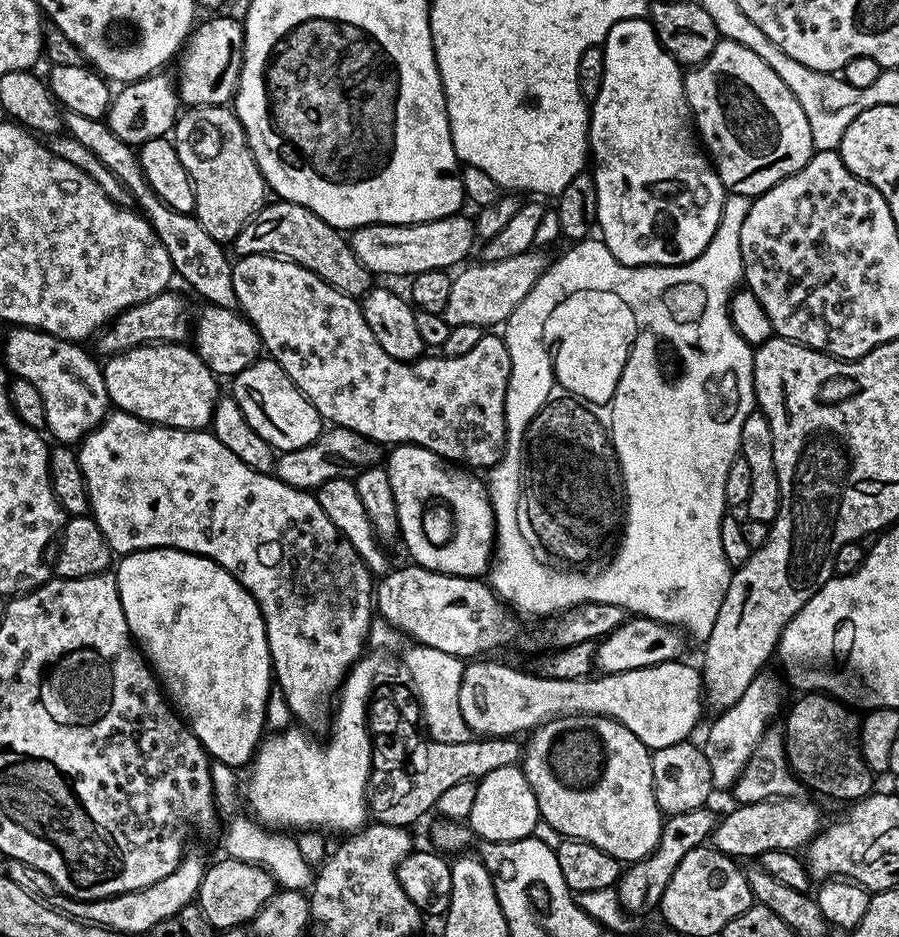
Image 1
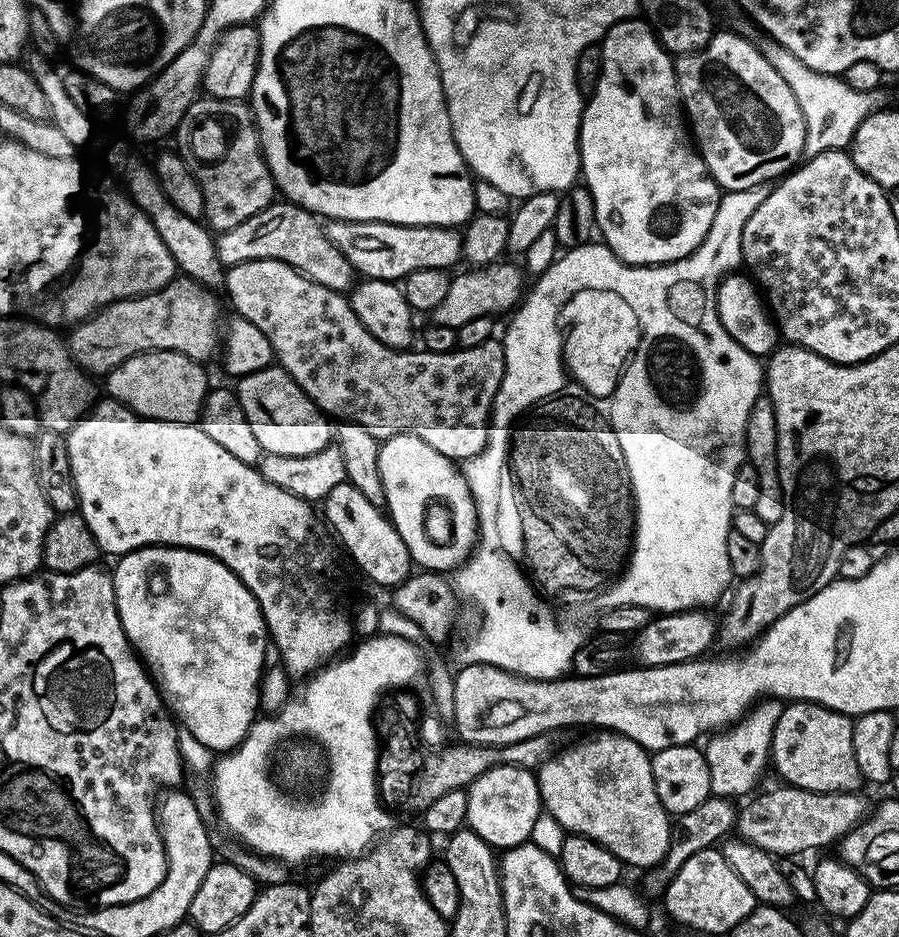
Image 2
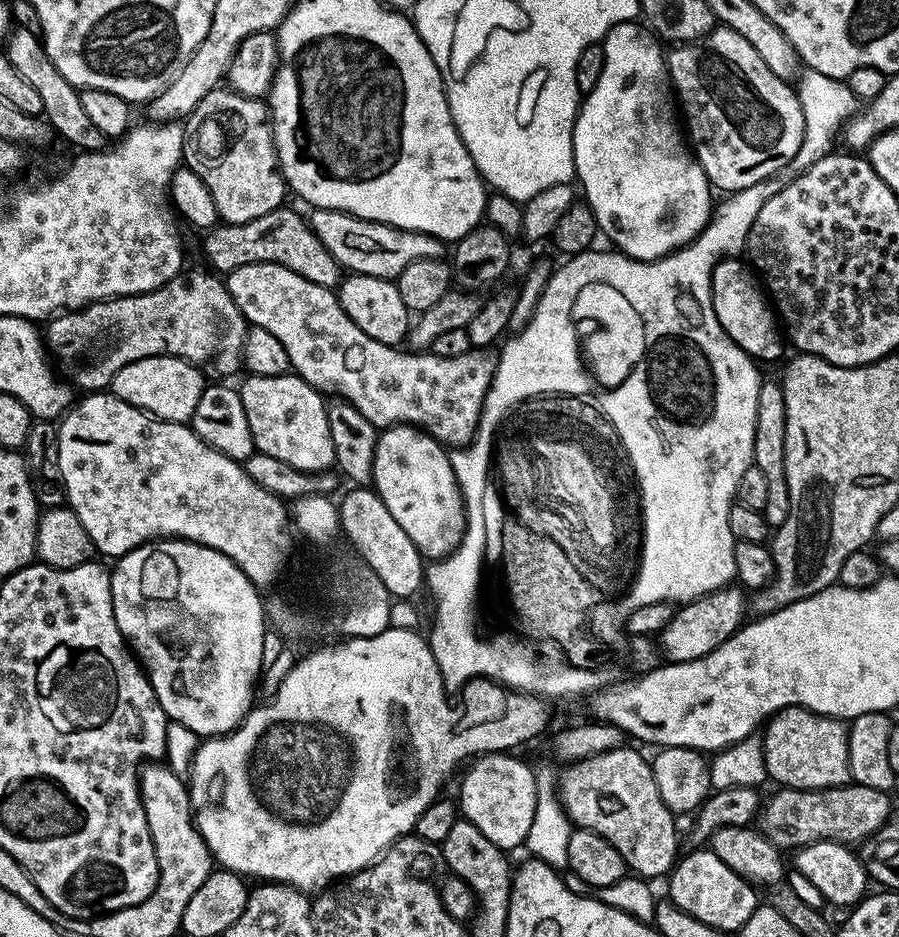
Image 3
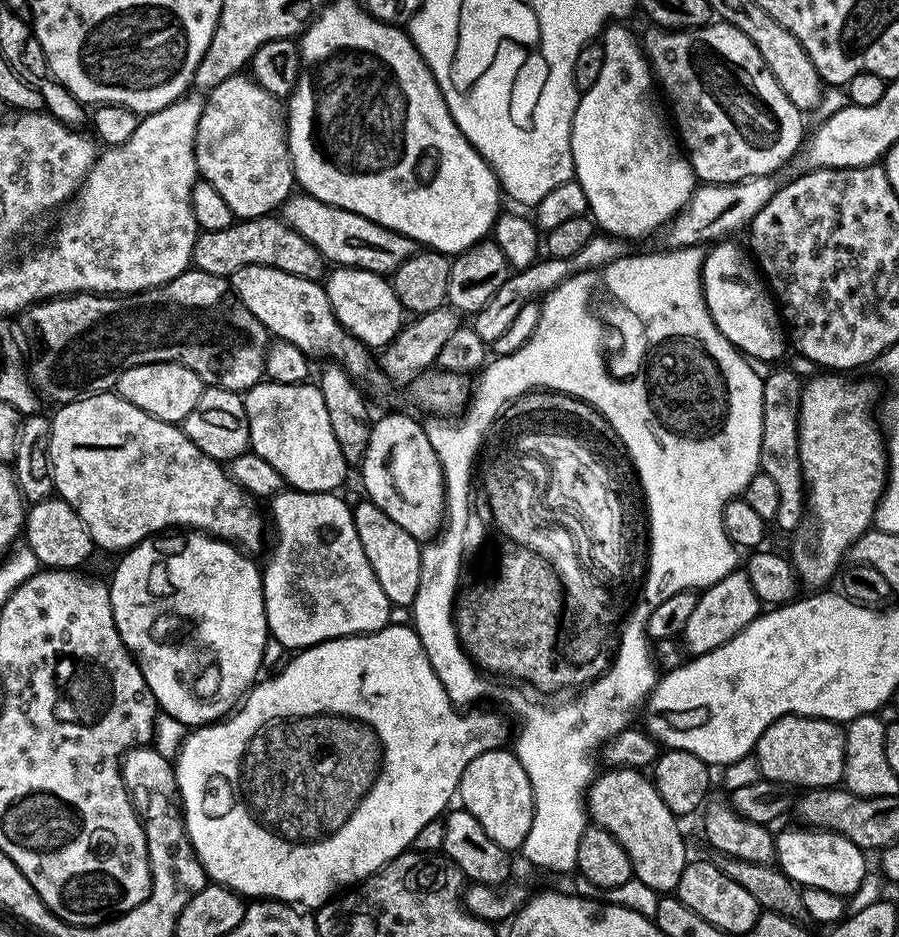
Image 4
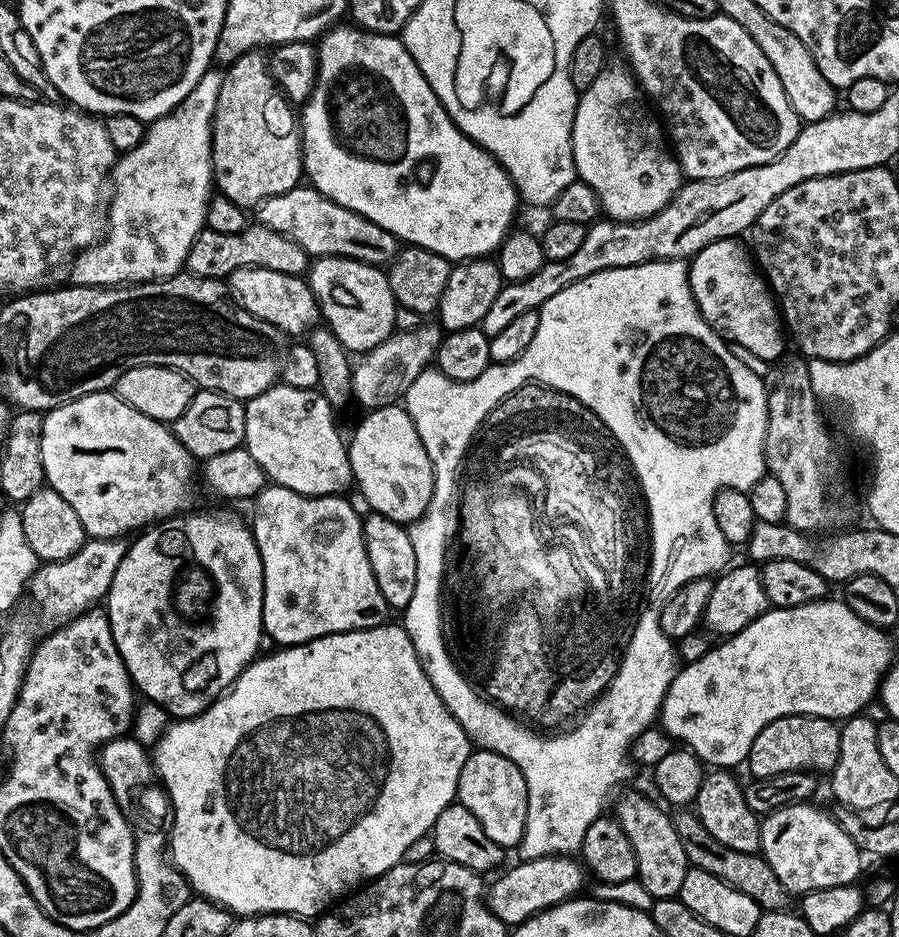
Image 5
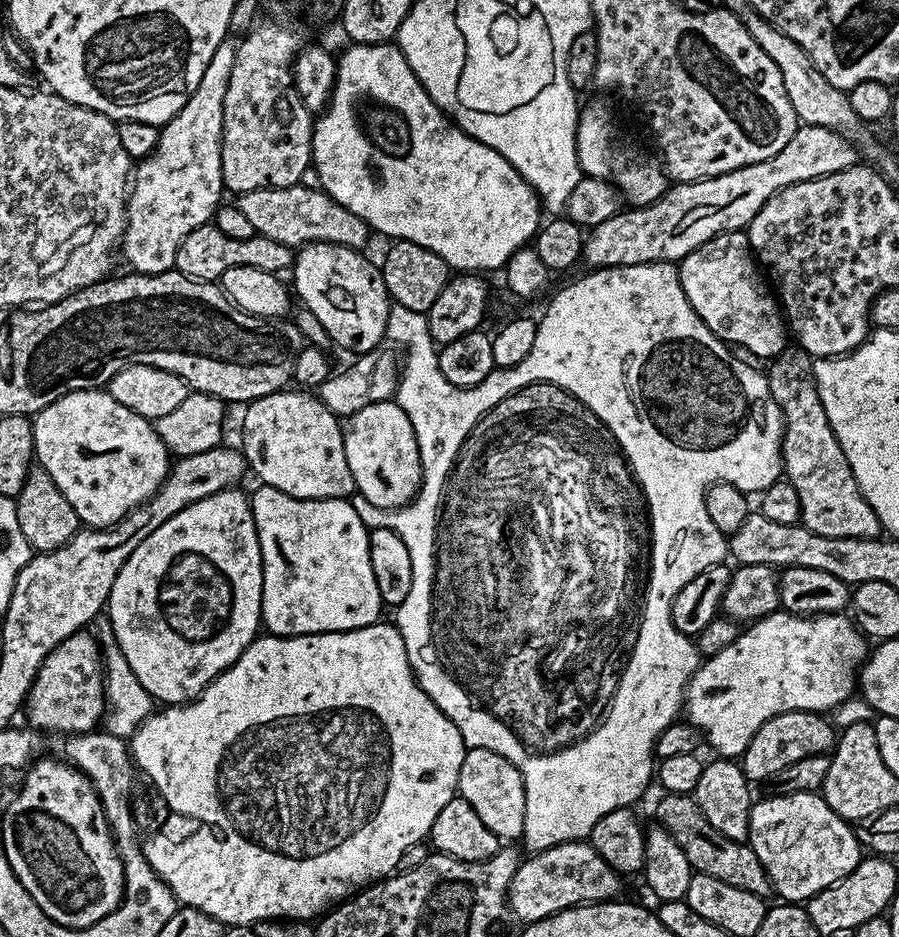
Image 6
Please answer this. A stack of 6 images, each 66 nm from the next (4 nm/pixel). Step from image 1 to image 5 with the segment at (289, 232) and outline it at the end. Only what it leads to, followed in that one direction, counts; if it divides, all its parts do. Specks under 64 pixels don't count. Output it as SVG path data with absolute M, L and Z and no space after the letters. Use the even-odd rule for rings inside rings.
M259 222L249 223L244 231L238 233L216 233L205 227L204 231L196 235L196 240L190 246L186 265L191 275L211 280L224 280L239 268L265 268L303 277L309 267L309 254L306 250L302 250L302 246L298 246L298 242L278 234L278 230L270 230Z

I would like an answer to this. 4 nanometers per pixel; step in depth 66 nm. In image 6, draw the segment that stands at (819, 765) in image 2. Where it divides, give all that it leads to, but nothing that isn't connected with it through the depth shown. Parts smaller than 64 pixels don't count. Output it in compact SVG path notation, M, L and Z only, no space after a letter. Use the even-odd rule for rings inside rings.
M783 712L767 720L754 734L744 751L742 767L749 781L767 781L778 774L778 770L794 762L802 762L802 758L831 753L837 739L837 729L827 715L818 712Z

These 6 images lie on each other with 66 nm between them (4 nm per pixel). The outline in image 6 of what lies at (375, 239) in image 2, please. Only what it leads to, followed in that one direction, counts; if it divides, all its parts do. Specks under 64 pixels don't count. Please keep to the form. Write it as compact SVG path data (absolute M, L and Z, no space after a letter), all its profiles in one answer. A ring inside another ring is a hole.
M299 183L291 184L288 188L259 188L243 193L239 197L238 207L250 221L255 235L265 236L279 244L307 246L315 242L357 250L367 249L370 229L366 221L346 210L346 206L342 206L319 187L304 187L303 183Z

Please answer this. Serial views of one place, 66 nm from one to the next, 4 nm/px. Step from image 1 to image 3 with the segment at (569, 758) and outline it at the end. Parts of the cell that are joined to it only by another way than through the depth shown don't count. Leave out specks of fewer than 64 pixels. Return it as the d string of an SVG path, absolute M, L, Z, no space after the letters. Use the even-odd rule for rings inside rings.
M631 746L599 753L596 756L577 760L569 767L568 773L558 780L558 795L564 813L576 828L585 828L594 834L602 834L618 854L622 854L625 865L641 878L652 876L667 877L671 873L677 859L676 852L676 820L677 817L662 802L658 794L658 786L654 782L651 763L640 752Z

